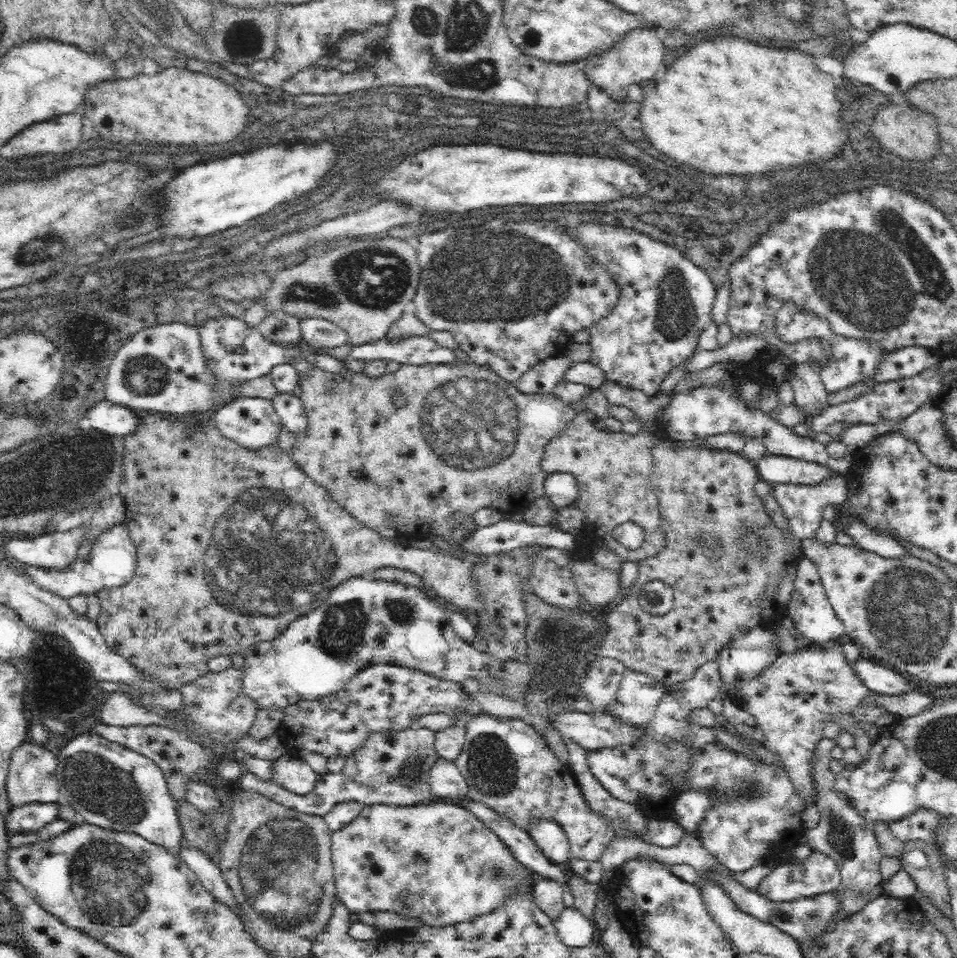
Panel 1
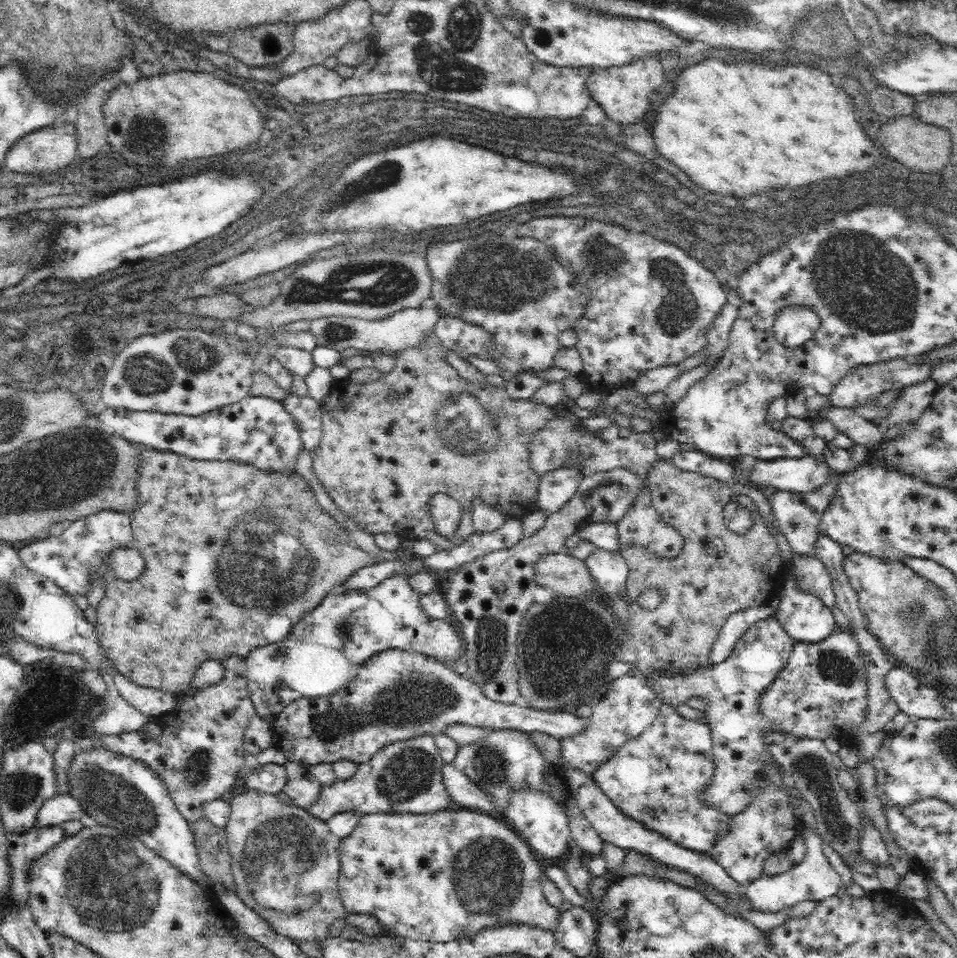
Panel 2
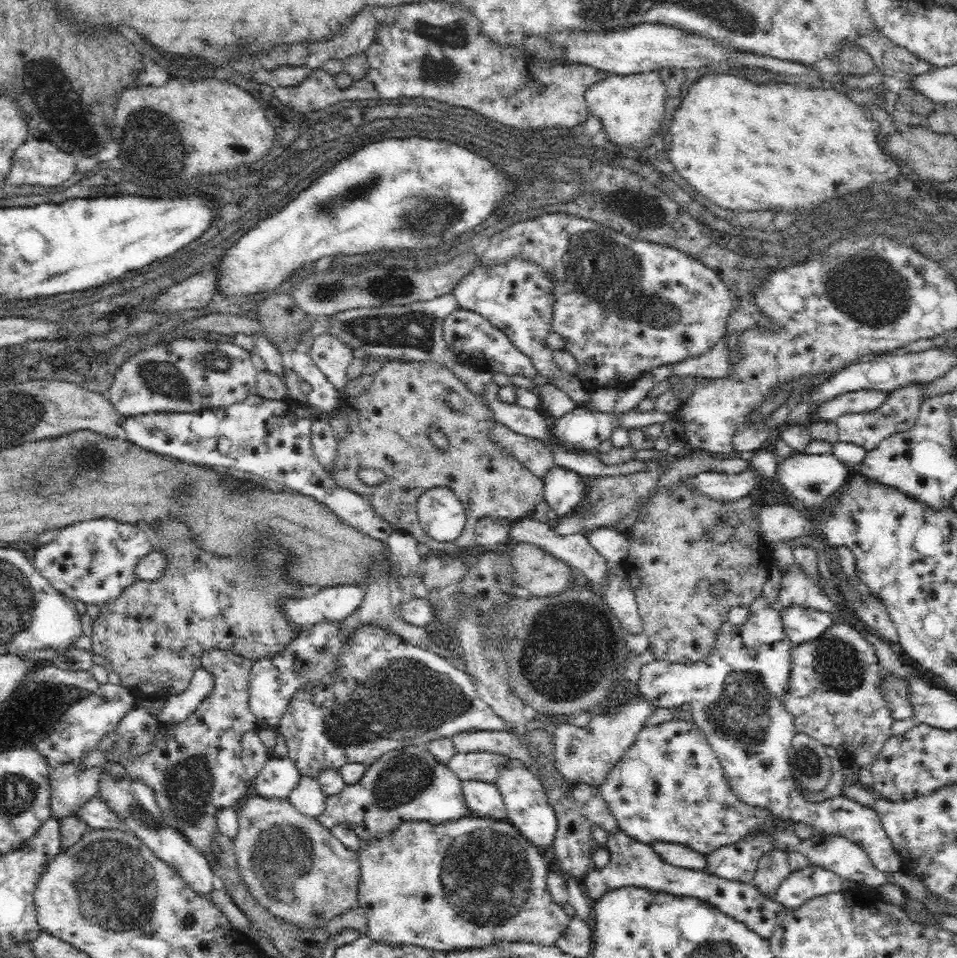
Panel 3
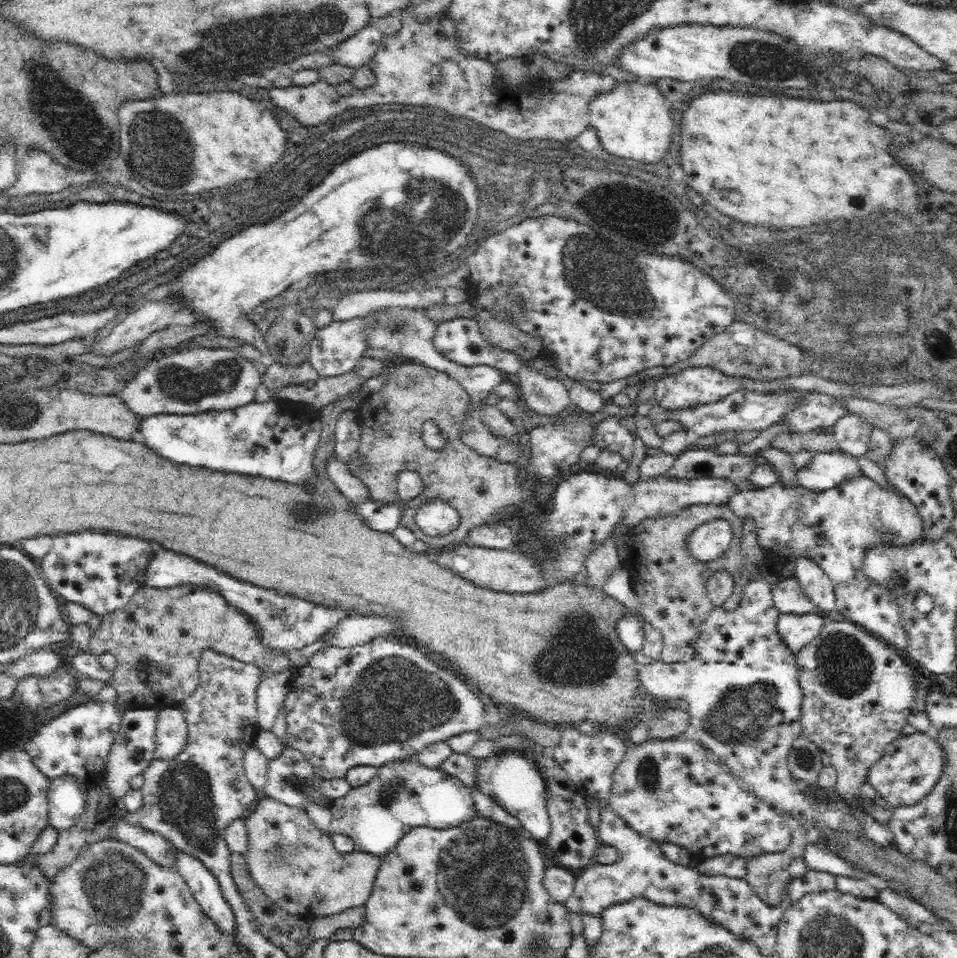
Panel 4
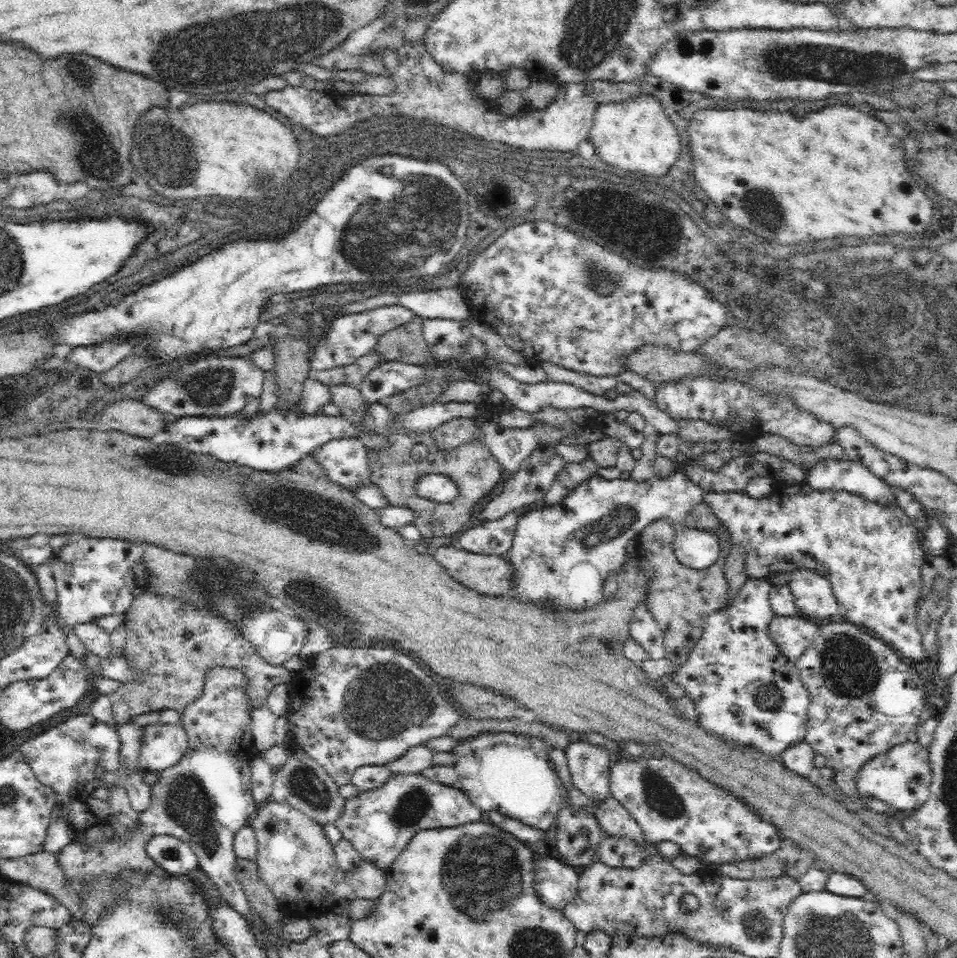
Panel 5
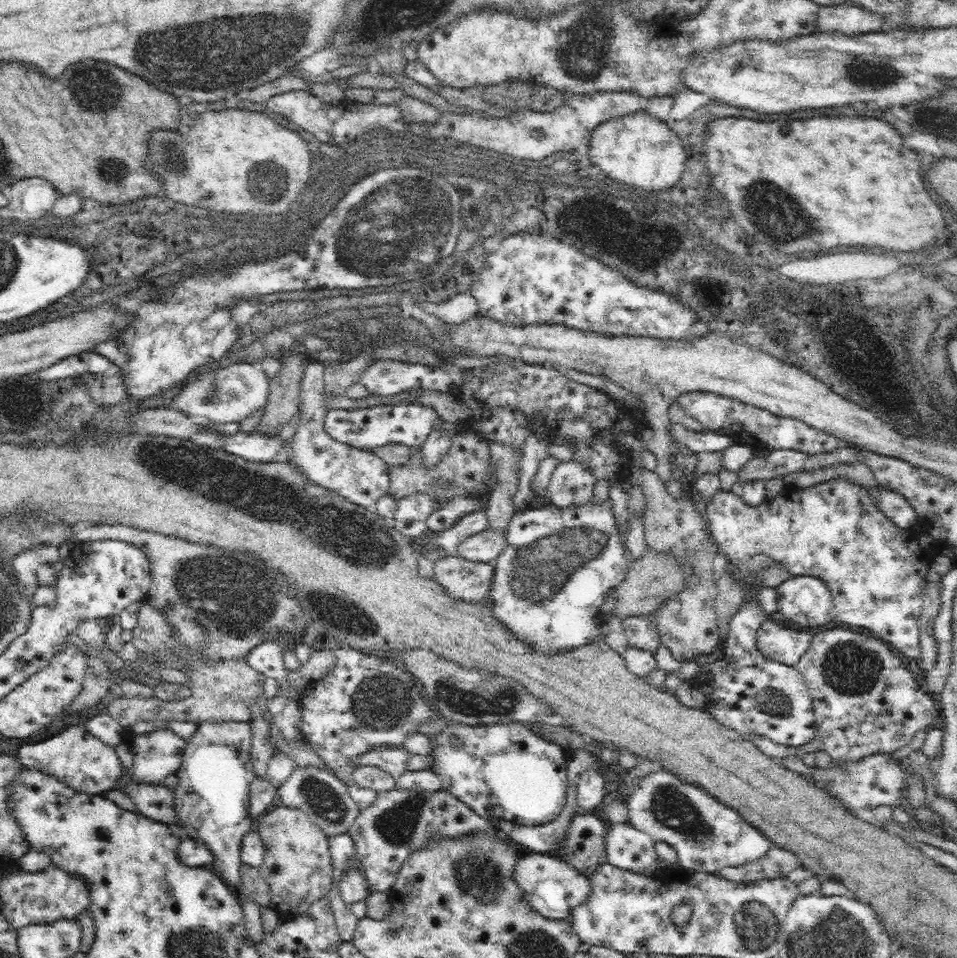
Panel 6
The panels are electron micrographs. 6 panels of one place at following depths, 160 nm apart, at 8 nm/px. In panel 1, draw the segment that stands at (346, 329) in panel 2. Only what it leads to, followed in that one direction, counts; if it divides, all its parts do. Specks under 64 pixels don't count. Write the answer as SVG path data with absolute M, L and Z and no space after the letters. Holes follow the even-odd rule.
M320 317L299 319L302 344L311 349L334 348L347 344L347 332L337 323Z

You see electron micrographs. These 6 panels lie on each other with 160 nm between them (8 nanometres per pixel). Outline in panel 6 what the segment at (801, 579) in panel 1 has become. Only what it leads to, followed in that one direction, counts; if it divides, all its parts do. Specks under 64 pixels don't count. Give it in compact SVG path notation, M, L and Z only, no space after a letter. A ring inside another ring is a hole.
M767 617L755 632L757 653L765 661L795 665L810 647L809 633L779 627Z

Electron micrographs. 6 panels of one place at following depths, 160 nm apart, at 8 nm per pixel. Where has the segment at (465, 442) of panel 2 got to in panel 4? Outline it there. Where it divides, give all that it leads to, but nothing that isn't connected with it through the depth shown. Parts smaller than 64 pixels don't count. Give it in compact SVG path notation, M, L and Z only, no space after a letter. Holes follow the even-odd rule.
M406 362L404 365L392 366L394 373L391 374L391 381L386 389L376 393L374 398L362 402L358 410L359 425L361 426L361 445L358 454L351 460L349 469L366 483L371 498L374 501L391 503L399 498L398 477L402 471L417 470L422 474L423 481L426 483L426 490L420 496L412 500L405 501L406 510L403 512L402 526L414 531L418 539L423 540L429 545L430 552L436 552L442 548L440 546L452 546L465 542L468 532L475 526L492 523L494 518L502 512L502 508L511 507L508 517L516 514L516 510L521 501L534 500L534 491L522 484L522 478L518 475L518 468L511 462L502 462L496 458L482 456L476 451L466 447L458 439L458 424L464 418L464 406L468 404L471 397L465 388L451 374L438 370L434 367ZM432 419L438 425L438 433L442 437L442 443L448 444L442 448L432 448L424 440L423 424L426 420ZM433 500L440 501L452 506L458 513L458 526L450 530L448 534L442 536L427 535L418 525L415 519L418 509Z

